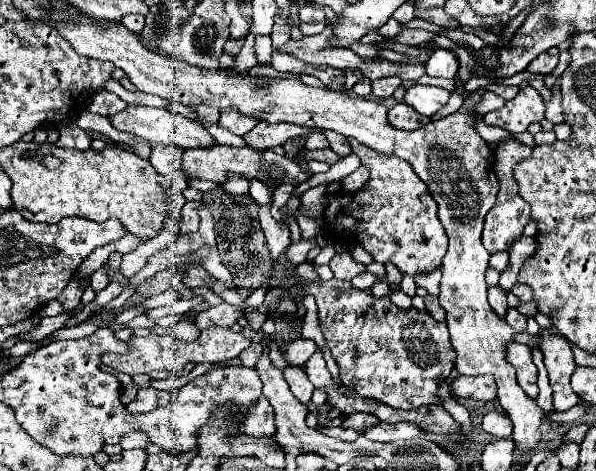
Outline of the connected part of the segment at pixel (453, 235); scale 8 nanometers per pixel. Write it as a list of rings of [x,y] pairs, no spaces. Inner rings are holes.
[[[70,16],[62,22],[44,18],[44,24],[52,26],[62,38],[66,38],[74,50],[88,58],[110,60],[116,68],[122,68],[126,76],[136,84],[140,92],[158,94],[168,100],[180,100],[182,104],[196,106],[208,104],[216,108],[238,108],[246,116],[256,116],[266,122],[292,122],[300,126],[316,126],[334,130],[346,138],[356,138],[364,146],[406,160],[418,178],[428,186],[434,200],[438,202],[438,218],[444,224],[450,246],[442,260],[442,284],[440,284],[440,306],[446,310],[450,340],[456,350],[456,370],[470,376],[472,372],[490,372],[496,380],[498,402],[508,412],[514,434],[512,440],[518,450],[532,450],[540,442],[540,424],[544,418],[542,408],[534,398],[524,394],[516,382],[512,366],[504,358],[504,346],[514,340],[514,330],[502,322],[492,306],[488,304],[488,286],[484,272],[488,268],[488,250],[482,246],[482,224],[486,212],[494,206],[498,194],[498,180],[494,176],[494,152],[488,142],[476,132],[474,114],[476,104],[484,96],[484,88],[468,94],[462,108],[440,120],[432,120],[418,130],[400,130],[388,122],[384,104],[350,96],[344,92],[322,90],[306,86],[300,80],[284,78],[272,80],[266,88],[254,88],[254,78],[226,78],[224,70],[200,70],[198,66],[184,64],[160,54],[150,52],[136,40],[136,34],[116,20],[94,20],[86,16]]]

